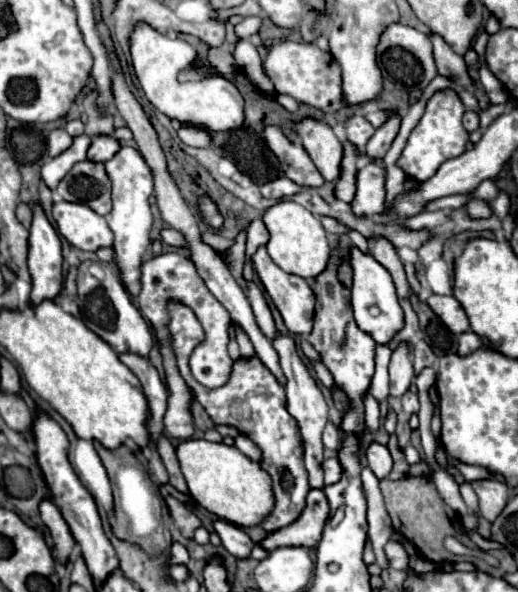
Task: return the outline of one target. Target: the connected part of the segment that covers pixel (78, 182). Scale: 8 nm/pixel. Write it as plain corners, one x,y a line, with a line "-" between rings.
82,161
70,169
70,173
60,181
56,193
64,201
82,203
94,209
98,215
110,213
110,179
102,163

